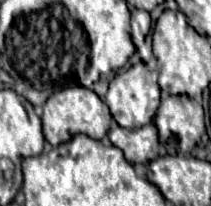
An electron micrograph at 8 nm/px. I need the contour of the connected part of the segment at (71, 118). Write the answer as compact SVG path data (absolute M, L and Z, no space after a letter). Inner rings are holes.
M74 85L74 87L66 87L62 91L56 91L48 97L48 101L44 103L44 115L42 115L42 131L44 137L50 145L60 145L68 141L68 133L70 135L78 135L84 133L92 139L102 139L108 133L112 115L106 107L106 103L90 89Z

